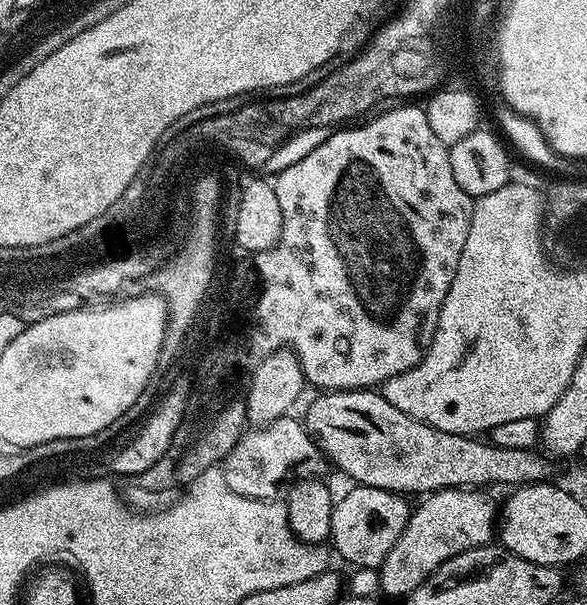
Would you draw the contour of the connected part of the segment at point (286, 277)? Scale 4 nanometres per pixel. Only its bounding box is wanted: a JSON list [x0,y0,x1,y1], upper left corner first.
[244,103,474,391]

